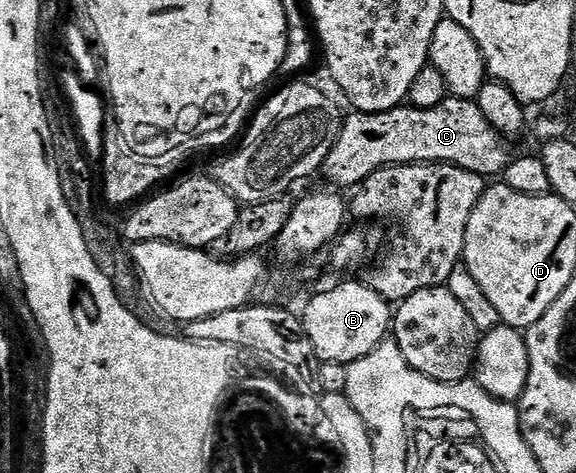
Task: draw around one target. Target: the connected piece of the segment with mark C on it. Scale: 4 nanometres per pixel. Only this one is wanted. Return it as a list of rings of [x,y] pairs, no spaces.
[[[447,96],[436,108],[423,110],[403,104],[375,114],[350,112],[345,115],[340,136],[332,144],[332,152],[328,152],[320,174],[334,188],[357,188],[372,172],[409,162],[449,162],[473,174],[498,176],[512,157],[506,142],[504,135],[488,124],[477,101],[468,98]]]

